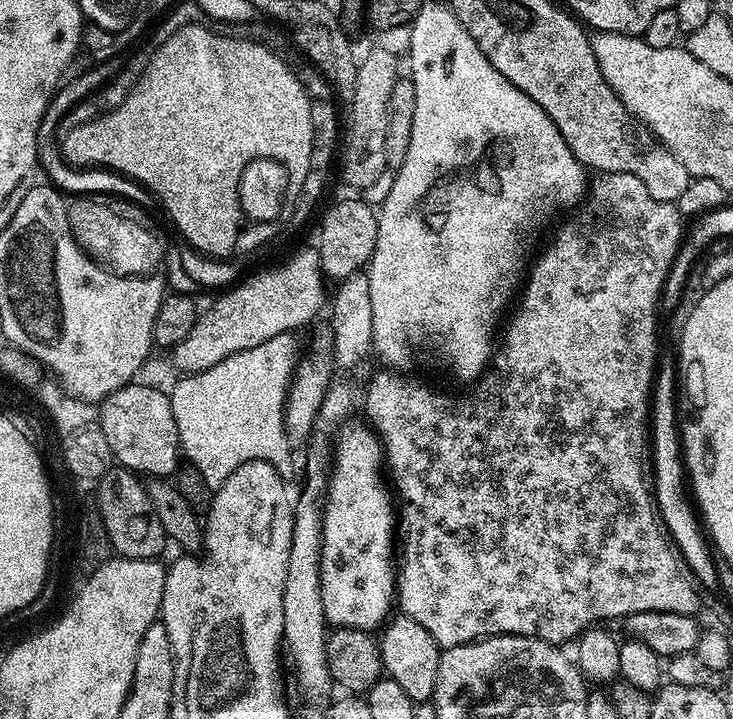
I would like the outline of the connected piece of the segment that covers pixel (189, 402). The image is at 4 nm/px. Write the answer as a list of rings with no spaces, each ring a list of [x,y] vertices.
[[[290,332],[278,334],[278,338],[262,342],[262,346],[250,346],[250,350],[222,358],[222,362],[206,370],[181,375],[180,381],[170,388],[183,459],[196,468],[198,474],[202,474],[209,488],[219,488],[222,482],[226,482],[226,478],[230,478],[230,474],[234,474],[234,470],[238,470],[238,466],[251,460],[265,460],[273,464],[281,474],[287,473],[293,449],[285,428],[285,404],[288,401],[289,385],[296,374],[298,357],[302,352],[302,348],[296,345],[296,338]]]

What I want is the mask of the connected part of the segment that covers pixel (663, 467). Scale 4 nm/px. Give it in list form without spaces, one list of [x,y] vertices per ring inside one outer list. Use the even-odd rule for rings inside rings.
[[[675,371],[662,372],[655,381],[654,399],[650,404],[650,472],[654,477],[656,507],[662,523],[668,527],[668,535],[672,537],[672,543],[678,546],[688,568],[696,577],[697,585],[704,590],[715,589],[717,583],[712,561],[713,553],[710,551],[709,541],[702,531],[701,521],[694,511],[693,501],[686,491],[686,469],[682,459],[682,445],[678,431],[678,400],[677,397],[676,400],[672,397],[672,391],[675,388],[677,391],[678,388],[678,376]]]

